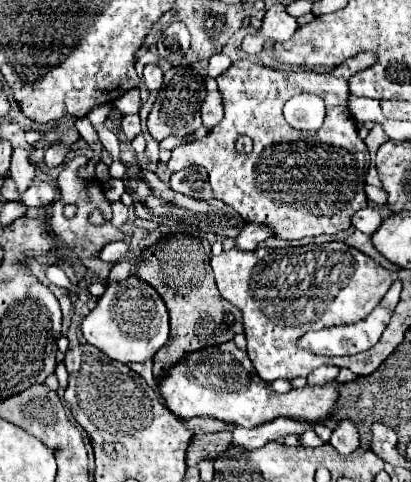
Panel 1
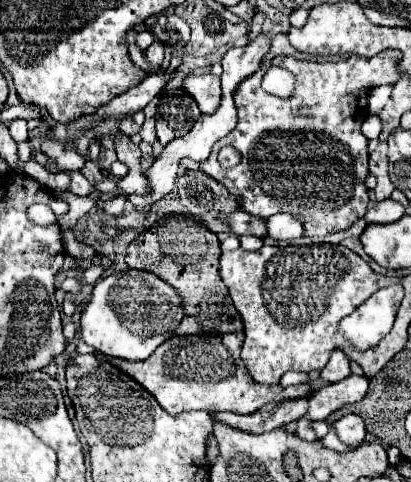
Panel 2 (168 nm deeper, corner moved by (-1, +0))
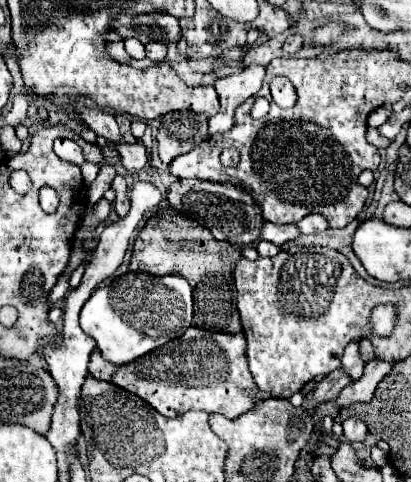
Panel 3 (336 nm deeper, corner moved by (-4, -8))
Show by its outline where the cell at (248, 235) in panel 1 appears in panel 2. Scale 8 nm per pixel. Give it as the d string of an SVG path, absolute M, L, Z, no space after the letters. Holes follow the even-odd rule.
M276 214L266 218L266 236L274 240L296 240L302 236L302 222L290 214Z

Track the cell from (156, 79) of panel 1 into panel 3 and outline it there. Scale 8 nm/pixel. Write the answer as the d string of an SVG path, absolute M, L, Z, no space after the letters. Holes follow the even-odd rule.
M149 42L145 48L147 48L147 56L149 56L153 62L163 62L163 60L165 60L167 46L165 46L163 42Z

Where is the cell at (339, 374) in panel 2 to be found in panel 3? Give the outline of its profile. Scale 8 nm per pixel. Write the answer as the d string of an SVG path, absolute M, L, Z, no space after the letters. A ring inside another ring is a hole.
M351 342L347 348L345 348L345 354L341 358L341 366L345 368L345 372L353 378L353 380L359 380L363 376L363 360L361 360L361 354L359 354L359 342Z

